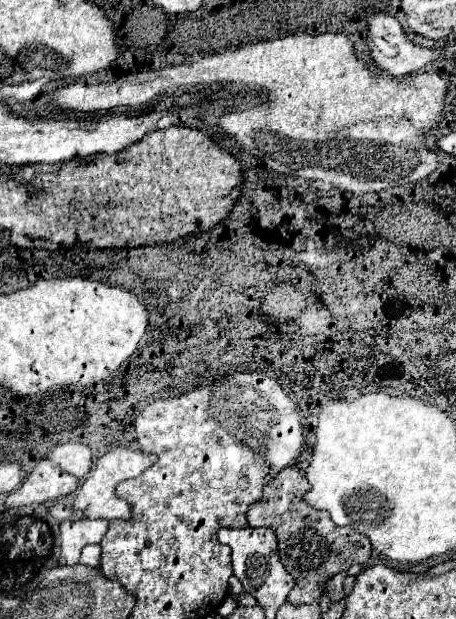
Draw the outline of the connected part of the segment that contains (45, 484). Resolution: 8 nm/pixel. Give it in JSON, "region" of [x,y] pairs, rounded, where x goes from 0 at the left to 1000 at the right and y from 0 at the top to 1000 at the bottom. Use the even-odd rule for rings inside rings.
{"region":[[[88,745],[48,777],[35,809],[48,813],[96,813],[149,803],[171,787],[171,774],[136,764],[118,748]]]}

